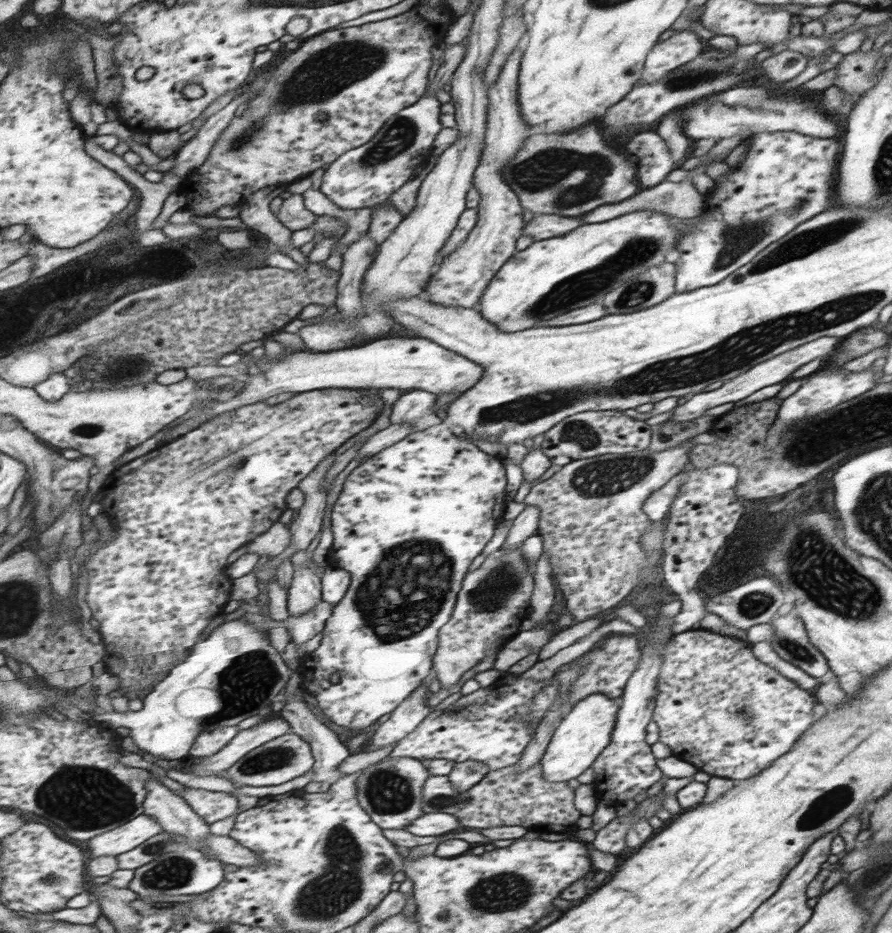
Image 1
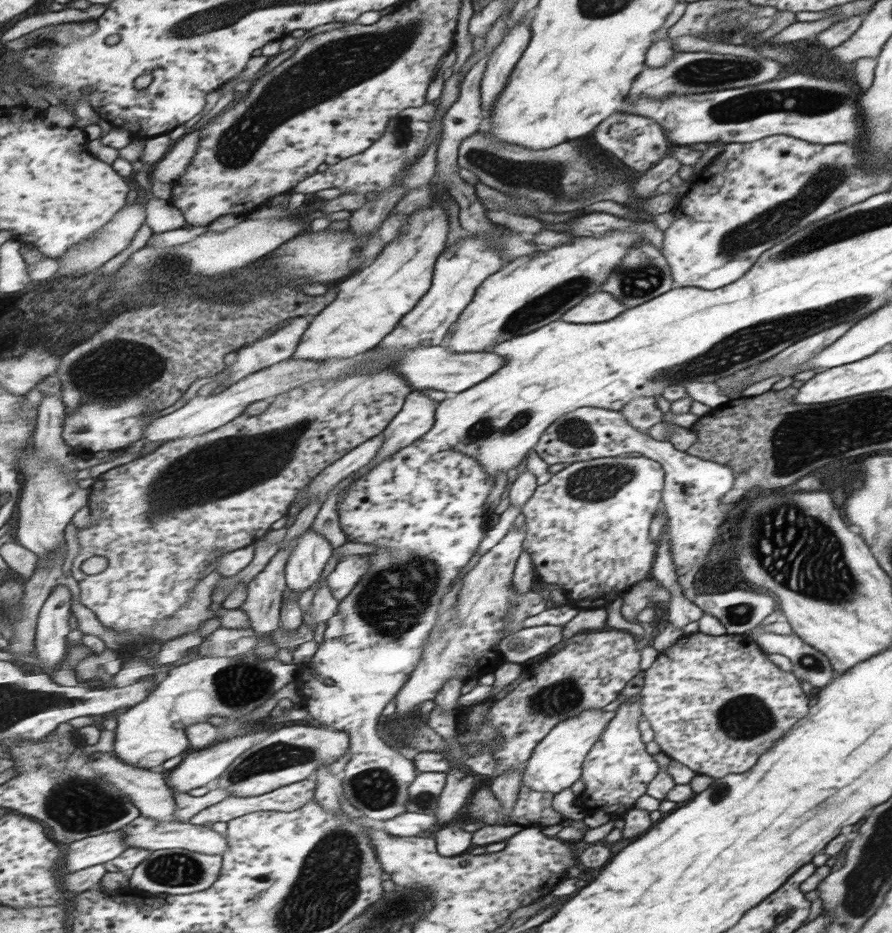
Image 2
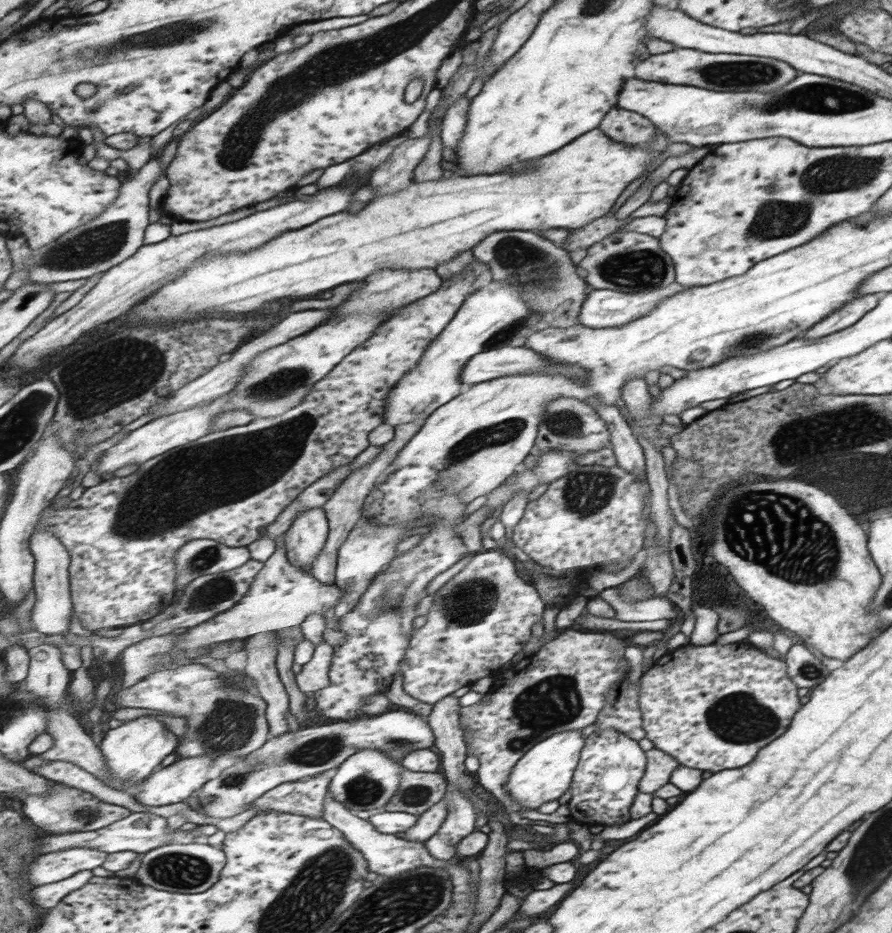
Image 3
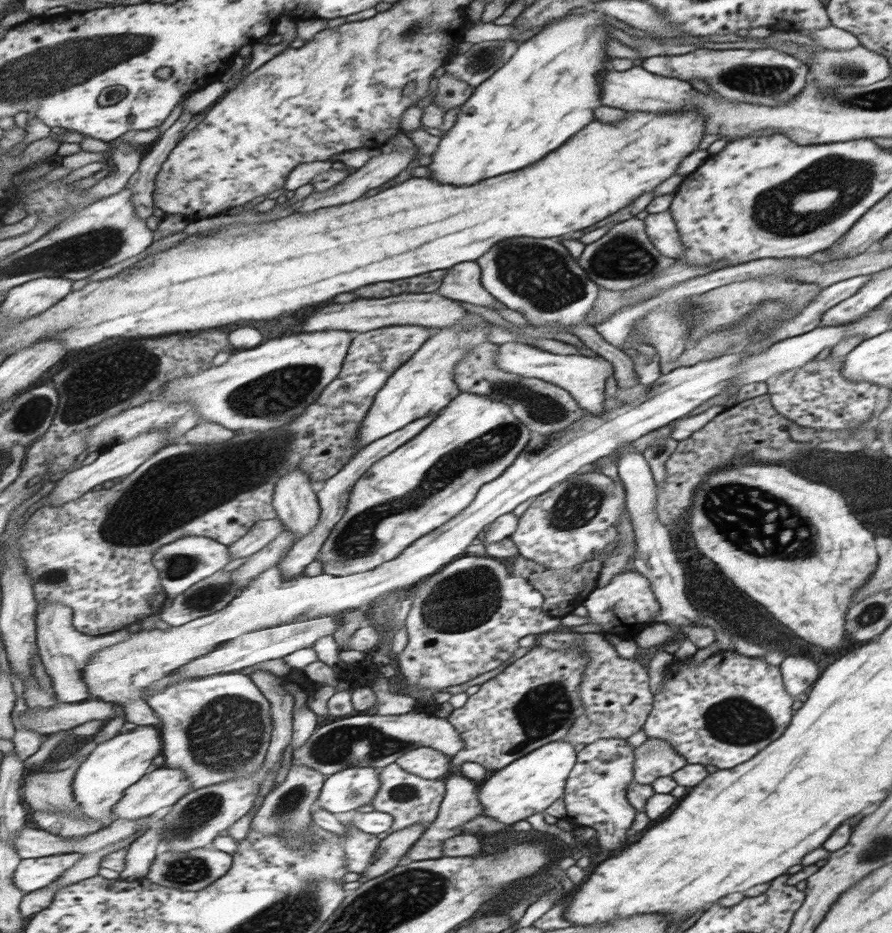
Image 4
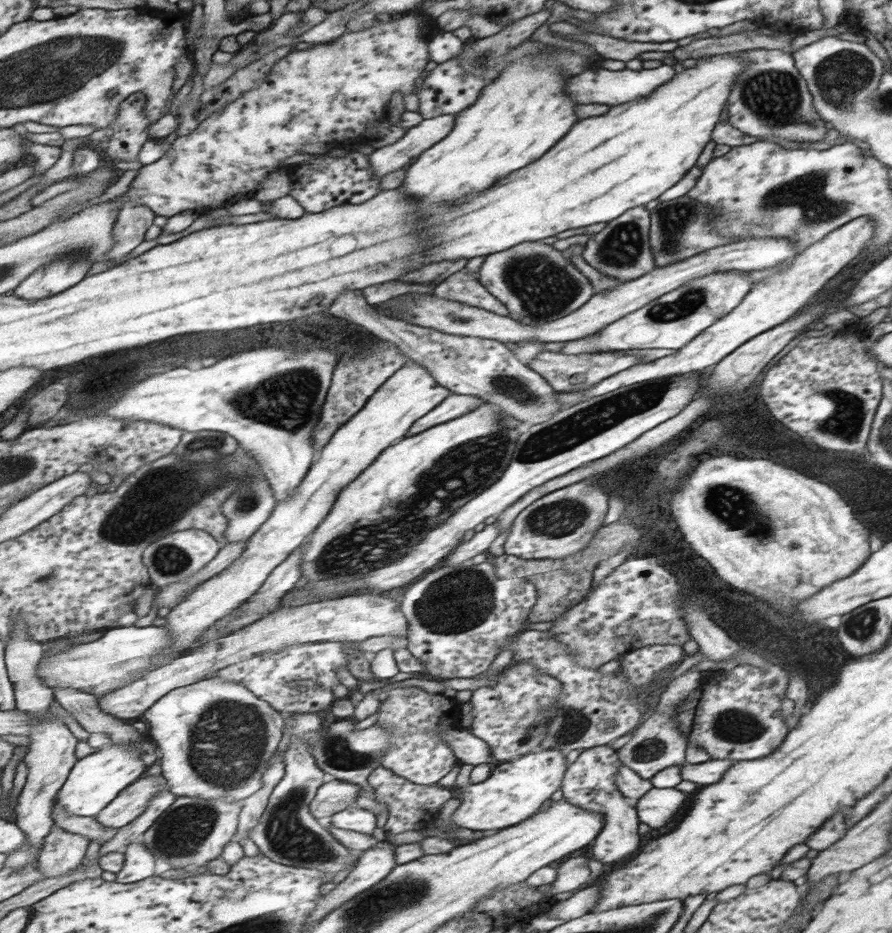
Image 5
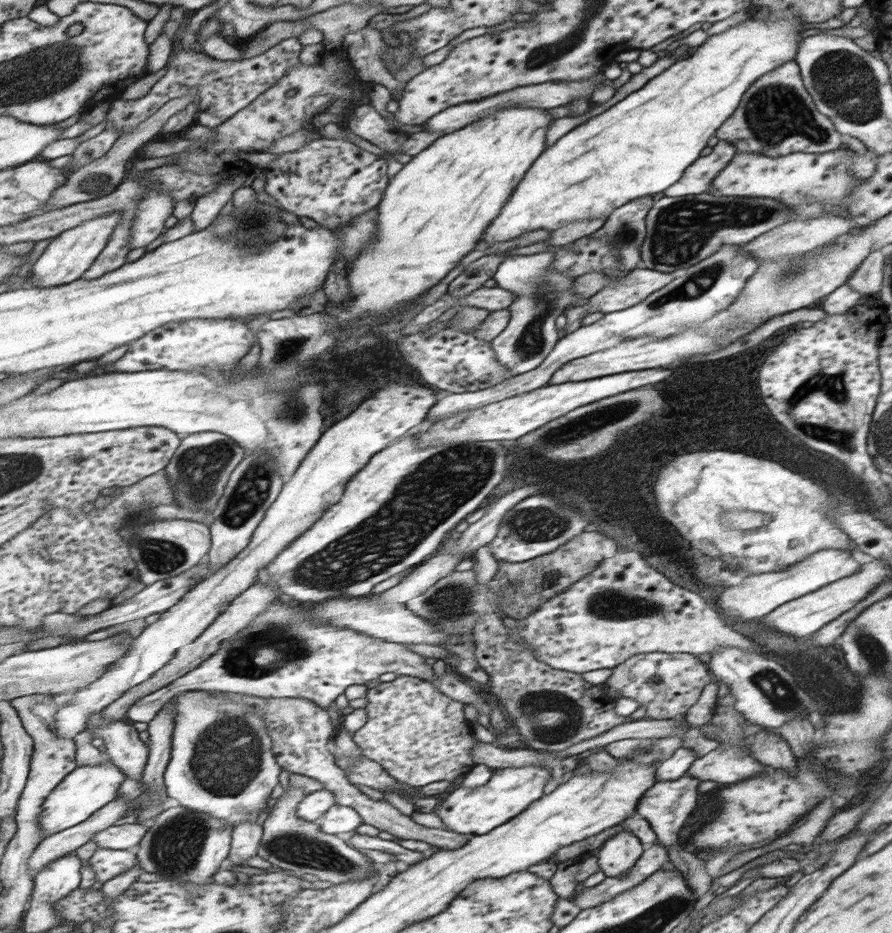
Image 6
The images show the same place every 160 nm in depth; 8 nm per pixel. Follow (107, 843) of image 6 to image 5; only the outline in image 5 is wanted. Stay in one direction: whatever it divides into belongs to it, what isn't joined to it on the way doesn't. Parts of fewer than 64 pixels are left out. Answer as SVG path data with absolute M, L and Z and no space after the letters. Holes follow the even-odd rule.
M56 798L53 811L53 819L56 826L75 834L81 834L81 836L89 838L89 842L99 842L102 847L119 834L117 829L101 826L95 820L95 817L73 816L73 814L67 814L67 812L68 810L65 808L65 805L57 803Z

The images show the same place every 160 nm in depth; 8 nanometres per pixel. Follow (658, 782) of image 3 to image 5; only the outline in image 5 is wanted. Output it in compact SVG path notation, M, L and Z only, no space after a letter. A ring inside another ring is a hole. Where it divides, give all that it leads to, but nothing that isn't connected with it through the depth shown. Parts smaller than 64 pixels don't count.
M691 667L663 685L657 693L658 702L655 711L643 722L643 726L639 726L635 735L617 750L621 764L630 768L643 780L650 779L654 774L668 766L685 763L686 738L678 731L674 721L674 710L684 698L687 698L688 694L691 694L695 687L699 687L701 680L699 672L699 670Z

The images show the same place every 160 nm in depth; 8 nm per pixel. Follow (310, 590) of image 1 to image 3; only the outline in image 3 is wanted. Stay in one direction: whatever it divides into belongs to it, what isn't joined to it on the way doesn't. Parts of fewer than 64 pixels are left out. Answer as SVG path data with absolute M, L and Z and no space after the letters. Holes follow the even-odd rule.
M324 507L304 510L284 535L290 563L311 574L329 536L330 521Z

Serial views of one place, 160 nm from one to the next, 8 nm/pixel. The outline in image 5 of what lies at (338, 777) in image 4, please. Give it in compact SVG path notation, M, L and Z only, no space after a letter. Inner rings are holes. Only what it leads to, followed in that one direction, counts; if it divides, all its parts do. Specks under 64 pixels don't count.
M334 779L326 782L311 803L311 814L315 818L333 817L347 810L363 793L359 784Z

